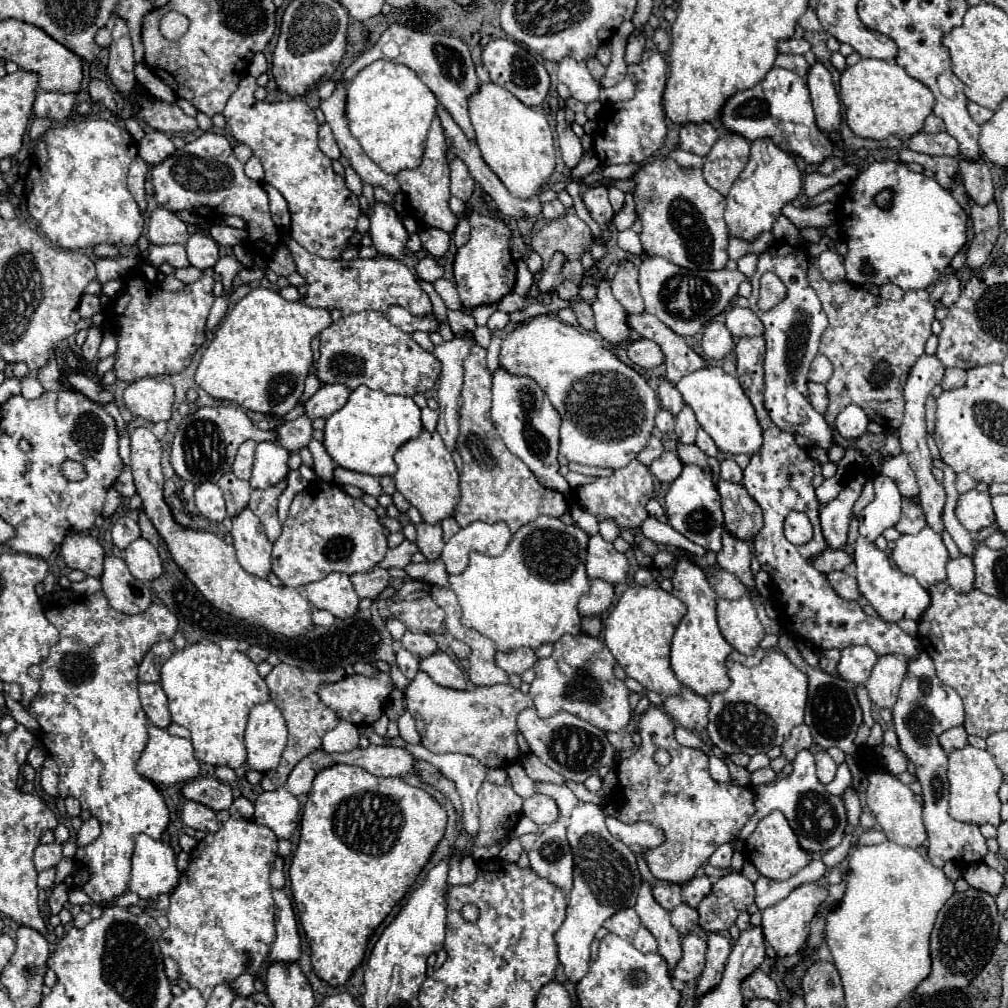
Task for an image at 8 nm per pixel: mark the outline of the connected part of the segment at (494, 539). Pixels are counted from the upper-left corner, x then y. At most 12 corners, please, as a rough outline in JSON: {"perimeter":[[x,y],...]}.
{"perimeter":[[477,520],[445,544],[449,574],[467,568],[471,550],[499,556],[511,540],[505,522]]}

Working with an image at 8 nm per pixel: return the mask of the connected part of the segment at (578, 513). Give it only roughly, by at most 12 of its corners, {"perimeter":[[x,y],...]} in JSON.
{"perimeter":[[575,505],[571,517],[589,536],[598,533],[597,518]]}

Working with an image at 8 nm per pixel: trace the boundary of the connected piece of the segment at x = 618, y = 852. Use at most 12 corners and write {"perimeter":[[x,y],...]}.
{"perimeter":[[597,804],[567,826],[575,880],[555,934],[571,982],[613,912],[635,906],[633,850],[609,834]]}

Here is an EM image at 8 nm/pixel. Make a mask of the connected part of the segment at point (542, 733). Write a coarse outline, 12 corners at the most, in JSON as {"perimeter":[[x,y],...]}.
{"perimeter":[[521,710],[531,752],[565,780],[615,770],[603,730],[569,714]]}

